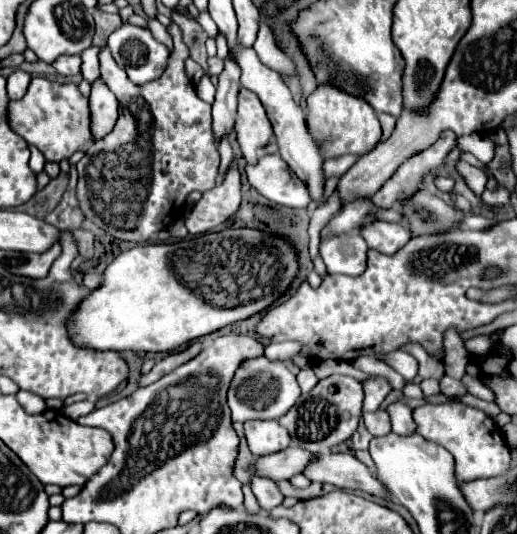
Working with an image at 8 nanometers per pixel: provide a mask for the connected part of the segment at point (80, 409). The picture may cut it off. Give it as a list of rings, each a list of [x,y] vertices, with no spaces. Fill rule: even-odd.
[[[83,400],[83,402],[75,402],[71,406],[63,406],[63,414],[67,414],[67,418],[71,418],[71,420],[77,420],[79,416],[93,412],[93,408],[95,408],[93,400]]]

